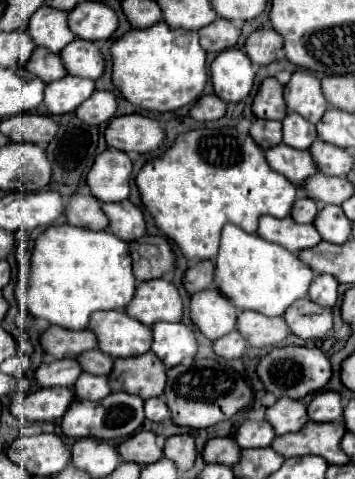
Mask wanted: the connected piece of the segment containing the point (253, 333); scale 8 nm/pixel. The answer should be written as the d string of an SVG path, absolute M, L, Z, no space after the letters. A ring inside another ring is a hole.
M240 312L240 318L236 322L236 330L244 334L244 340L250 346L264 348L264 346L276 346L288 336L288 326L282 316L268 318L260 312Z

